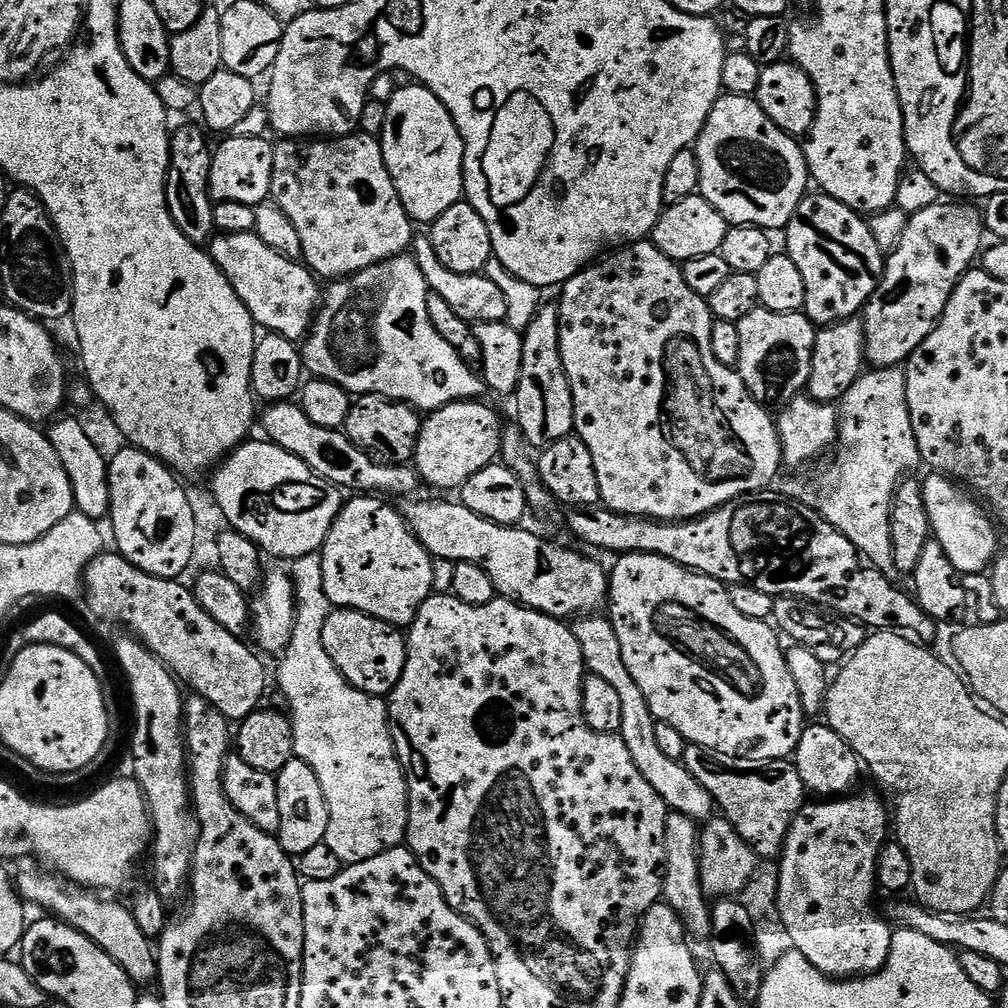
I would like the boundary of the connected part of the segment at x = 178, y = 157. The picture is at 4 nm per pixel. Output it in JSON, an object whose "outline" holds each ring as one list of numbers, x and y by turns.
{"outline":[[184,124,177,132,175,129,171,133,172,149,166,178,166,198,168,209,178,230,182,230,182,234,190,243,204,246,211,241,216,223,212,213,214,201,208,194,213,149,208,148,209,137,205,129,200,128,195,128,192,124]]}

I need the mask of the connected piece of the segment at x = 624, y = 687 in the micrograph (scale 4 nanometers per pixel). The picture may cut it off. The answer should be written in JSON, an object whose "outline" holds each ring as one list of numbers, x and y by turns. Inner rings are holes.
{"outline":[[588,614,577,619,571,625,571,630,578,638,578,646,582,646,585,669,593,676,606,678,606,682,610,682,610,686,614,686,622,697,622,726,618,734,626,742,626,750,630,750,630,758,634,758,634,766,642,770,642,778,646,778,646,782,658,790,664,804,672,812,681,812,697,822,707,821,714,812,712,796,704,789,702,782,698,782,698,778,684,768,681,761,671,760,662,754,656,737,658,721,652,717,650,706,646,706,646,698,642,690,638,690,638,682,630,678,630,670,626,670,622,662,622,646,618,646,618,634,614,634,612,621,600,614]]}

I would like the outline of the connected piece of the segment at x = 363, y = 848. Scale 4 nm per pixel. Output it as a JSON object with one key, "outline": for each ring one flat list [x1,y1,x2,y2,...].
{"outline":[[319,552,291,561,290,575,292,589,296,592,296,621,290,642,279,657,280,669,276,672,276,680,280,683,281,694,292,707,290,719,294,730,295,759,306,762,306,766,318,774,318,782,322,782,322,794,328,807,328,825,323,843,330,846,330,850,334,850,345,865,357,864,405,843,408,835,408,783,404,768,396,757,388,725,387,703,381,697,355,688,340,673,338,666,330,662,330,654,326,654,326,646,322,646,322,626,326,626,326,618,330,618,334,605,324,593]]}

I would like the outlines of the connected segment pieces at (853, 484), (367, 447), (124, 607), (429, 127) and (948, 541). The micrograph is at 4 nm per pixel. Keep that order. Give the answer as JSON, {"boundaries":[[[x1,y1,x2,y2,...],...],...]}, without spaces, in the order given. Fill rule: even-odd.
{"boundaries":[[[872,368,846,390,838,408,840,431,836,461,813,480,792,480,787,495,811,504,830,526,834,526,856,547,857,552,883,576,897,575,892,553,890,518,896,487,922,461,910,410,906,402,904,368]],[[358,396,352,401,350,414,346,414,342,431,348,435,350,442,354,442,354,446,375,456,377,461,408,464,416,454,421,423,421,413,408,404,387,400,385,396]],[[105,550,95,556,84,571,83,591,86,596,88,592,88,604,92,607,94,615,121,624,124,627,121,629,141,640,168,667,168,671,181,685,189,684,195,695,201,696,207,704,213,704,230,722,245,720,250,713,257,711,265,703,264,687,267,686,268,680,264,677,264,664,259,660,261,657,251,647,248,649,241,637,218,626,218,622,214,622,214,618,210,618,210,614,206,614,202,606,198,606,195,591,189,585,187,588,180,583,184,582,179,579,154,578,138,570,138,566,134,566,119,552]],[[408,82,405,88,404,85,397,87,387,105,386,126,378,139,388,173,409,218,417,225,431,225,432,221,446,214,450,206,461,203,464,196,464,139,454,118,450,118,450,110,446,110,446,106,442,106,436,95,423,84]],[[928,474,928,477,923,477,922,483,926,510,930,514,932,535,946,550,946,558,950,558,950,562,954,562,954,566,962,574,987,573,998,555,998,547,996,548,998,528,993,517,983,507,980,509,975,504,977,501,959,483,949,480,947,476]]]}

